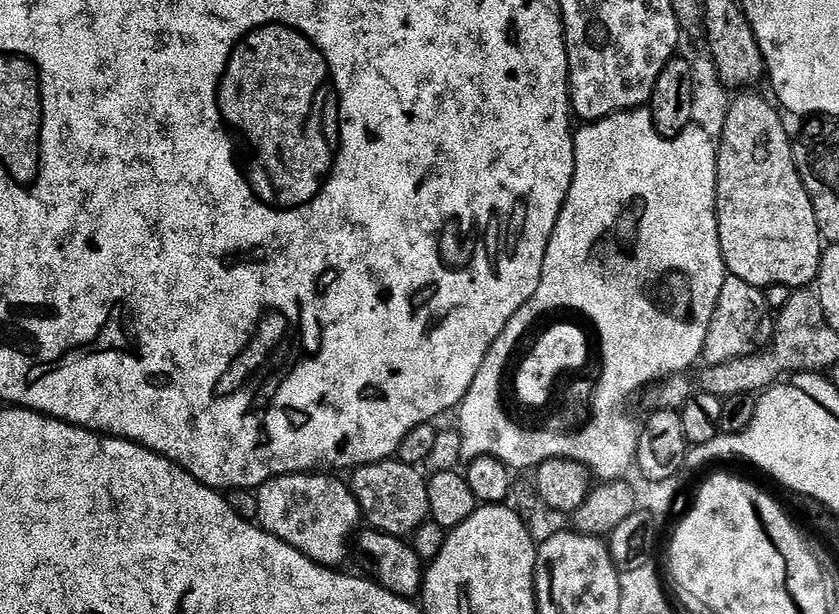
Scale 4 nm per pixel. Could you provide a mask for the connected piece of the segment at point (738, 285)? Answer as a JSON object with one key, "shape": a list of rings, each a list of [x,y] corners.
{"shape":[[[729,275],[722,286],[722,294],[706,334],[702,357],[705,365],[725,364],[765,347],[766,341],[773,335],[774,320],[771,315],[768,317],[768,300],[764,296],[767,295],[761,289],[750,286],[750,282]]]}

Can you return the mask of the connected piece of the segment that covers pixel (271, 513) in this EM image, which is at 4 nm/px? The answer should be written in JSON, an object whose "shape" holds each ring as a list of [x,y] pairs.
{"shape":[[[292,472],[288,476],[268,480],[255,489],[255,519],[265,532],[294,546],[302,554],[312,552],[309,558],[319,564],[333,560],[336,566],[340,566],[348,552],[348,535],[352,527],[362,520],[362,509],[351,487],[332,476],[335,475]]]}

